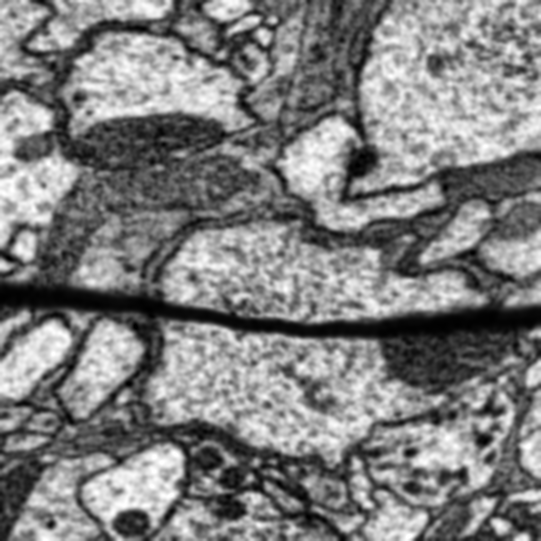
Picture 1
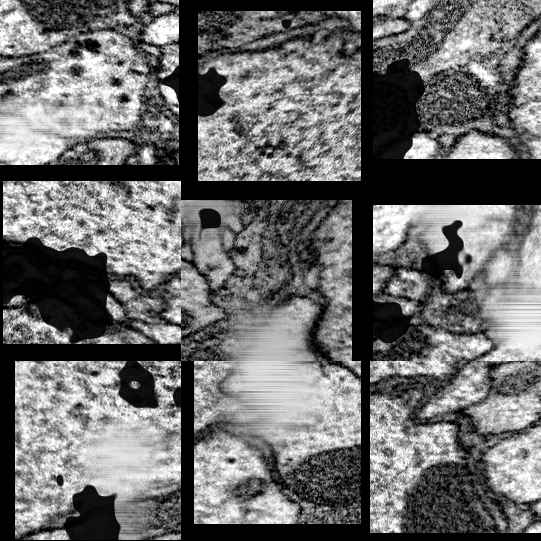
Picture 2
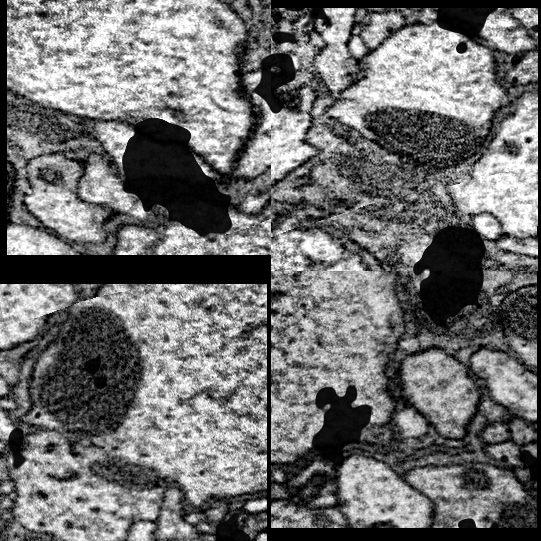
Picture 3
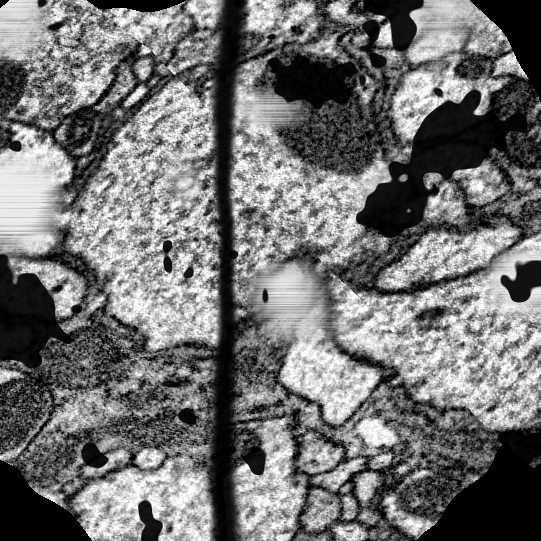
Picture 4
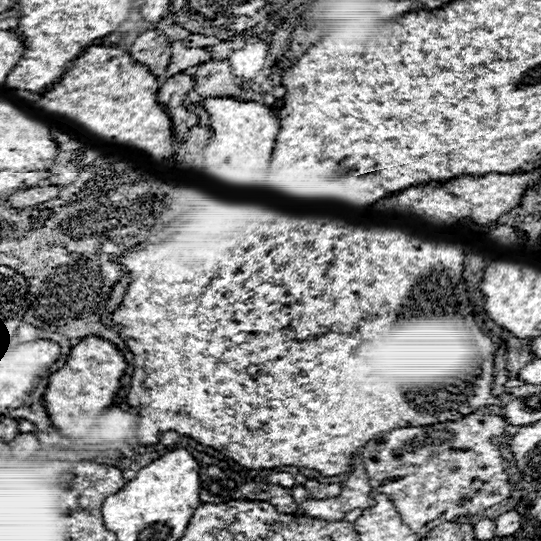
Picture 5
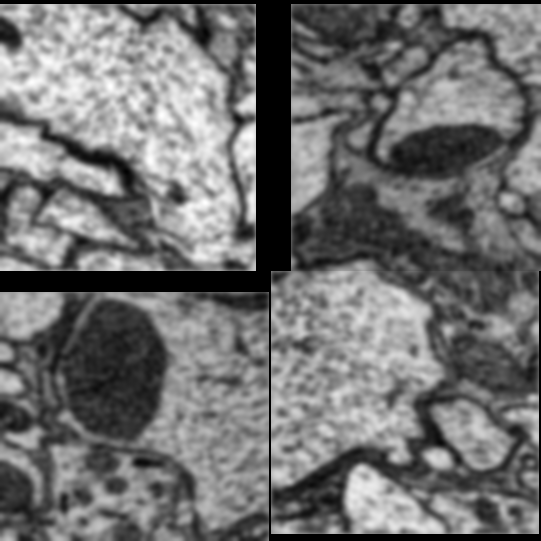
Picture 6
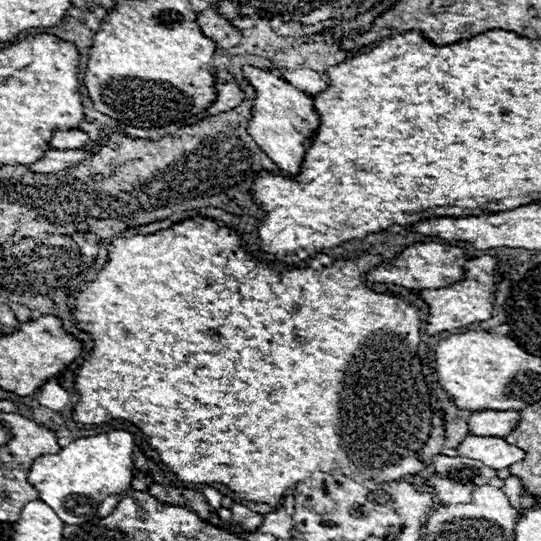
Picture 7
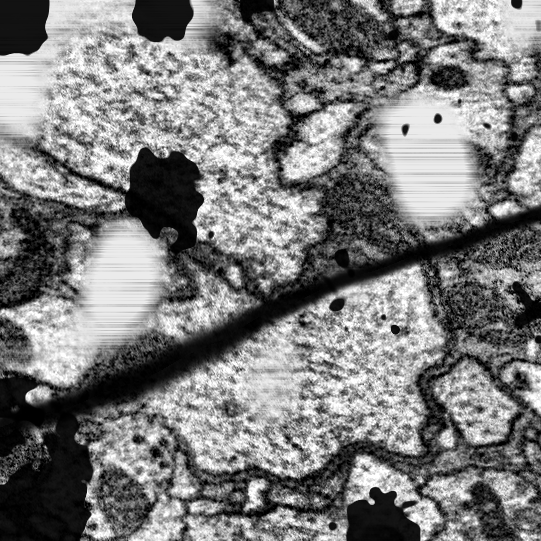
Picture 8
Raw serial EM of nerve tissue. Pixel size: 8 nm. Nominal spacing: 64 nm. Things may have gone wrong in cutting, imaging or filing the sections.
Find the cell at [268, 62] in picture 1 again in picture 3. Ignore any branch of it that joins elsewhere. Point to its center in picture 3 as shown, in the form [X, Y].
[333, 61]

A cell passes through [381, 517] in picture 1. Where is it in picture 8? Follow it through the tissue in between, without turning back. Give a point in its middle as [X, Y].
[164, 523]

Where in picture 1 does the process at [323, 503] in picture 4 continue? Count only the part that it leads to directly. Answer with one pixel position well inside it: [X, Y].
[205, 34]

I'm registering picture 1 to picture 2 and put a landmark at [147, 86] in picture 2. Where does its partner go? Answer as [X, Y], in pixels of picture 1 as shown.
[511, 441]

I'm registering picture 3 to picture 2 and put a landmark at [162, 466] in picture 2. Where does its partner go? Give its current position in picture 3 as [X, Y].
[58, 83]

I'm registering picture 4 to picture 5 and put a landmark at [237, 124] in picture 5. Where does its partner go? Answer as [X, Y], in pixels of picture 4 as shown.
[335, 400]

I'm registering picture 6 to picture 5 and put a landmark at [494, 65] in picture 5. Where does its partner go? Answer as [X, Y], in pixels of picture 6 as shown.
[35, 13]

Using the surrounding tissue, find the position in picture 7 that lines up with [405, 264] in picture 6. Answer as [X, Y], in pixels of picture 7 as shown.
[162, 210]

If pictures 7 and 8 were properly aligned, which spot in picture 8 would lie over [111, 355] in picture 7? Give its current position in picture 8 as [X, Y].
[395, 380]

